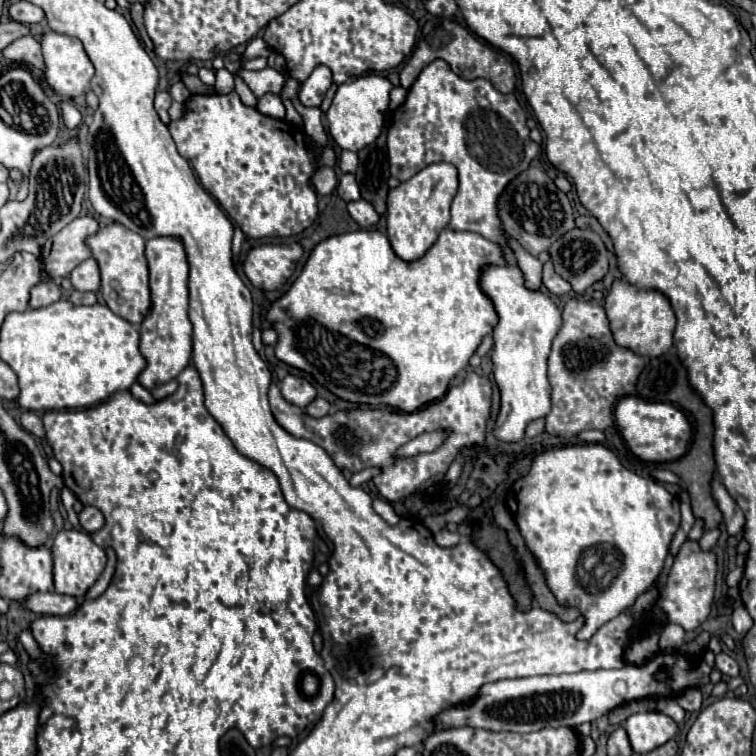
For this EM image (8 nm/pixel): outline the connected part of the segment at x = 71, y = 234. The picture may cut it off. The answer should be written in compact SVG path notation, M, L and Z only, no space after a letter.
M79 216L73 222L69 222L63 230L59 230L59 234L55 234L51 238L49 260L43 264L45 264L45 272L55 282L69 276L75 266L79 266L83 260L91 258L91 252L83 240L89 234L93 234L97 228L99 228L99 224L93 216Z

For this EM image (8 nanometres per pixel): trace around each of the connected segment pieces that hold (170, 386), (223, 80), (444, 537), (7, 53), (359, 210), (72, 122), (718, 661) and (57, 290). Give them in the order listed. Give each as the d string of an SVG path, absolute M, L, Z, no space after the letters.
M171 380L168 383L156 386L152 391L152 395L155 400L159 401L167 396L173 394L178 388L178 382L176 380Z
M221 68L221 70L217 70L217 82L215 82L215 88L217 88L217 92L231 92L233 90L233 74L227 70L227 68Z
M443 529L435 536L435 541L444 548L451 548L460 542L460 535L457 532L448 532L447 529Z
M23 36L17 38L15 42L11 42L5 50L3 56L7 60L13 62L27 62L35 68L39 68L41 72L45 72L45 62L43 62L43 54L41 54L41 44L33 38L33 36Z
M359 200L359 202L349 202L347 210L351 214L351 218L361 226L361 228L371 228L377 224L379 214L375 212L375 208L367 202L367 200Z
M63 102L61 104L61 110L63 110L63 120L65 120L65 126L67 128L77 128L79 122L81 122L81 114L75 106L71 106L69 102Z
M719 652L715 656L715 668L719 668L725 676L737 676L739 674L737 662L729 654L725 654L725 652Z
M39 282L33 290L31 290L31 308L41 308L41 306L49 306L53 302L57 302L61 298L61 286L51 282Z

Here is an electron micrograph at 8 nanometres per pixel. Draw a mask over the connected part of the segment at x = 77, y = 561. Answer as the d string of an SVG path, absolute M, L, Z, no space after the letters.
M61 530L53 538L53 580L55 580L55 592L73 596L77 600L83 598L83 594L99 580L107 566L107 554L101 546L97 546L91 536L85 530Z

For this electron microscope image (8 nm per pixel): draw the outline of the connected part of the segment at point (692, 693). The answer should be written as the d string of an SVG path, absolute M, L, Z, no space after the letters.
M689 688L677 696L677 702L681 704L683 710L695 712L695 710L701 710L703 697L698 688Z

